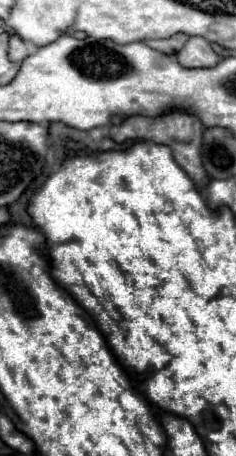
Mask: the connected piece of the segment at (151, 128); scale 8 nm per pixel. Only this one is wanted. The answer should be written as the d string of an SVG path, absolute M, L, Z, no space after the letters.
M172 109L164 115L158 115L158 117L144 117L144 115L132 115L132 117L126 117L120 125L112 125L110 127L110 137L116 141L116 143L124 143L124 141L154 141L154 143L168 143L174 151L174 159L176 163L196 181L196 185L204 187L208 183L208 173L204 171L202 167L202 159L200 159L200 147L202 147L202 133L204 133L204 125L202 121L192 115L192 113L186 113L182 109Z

